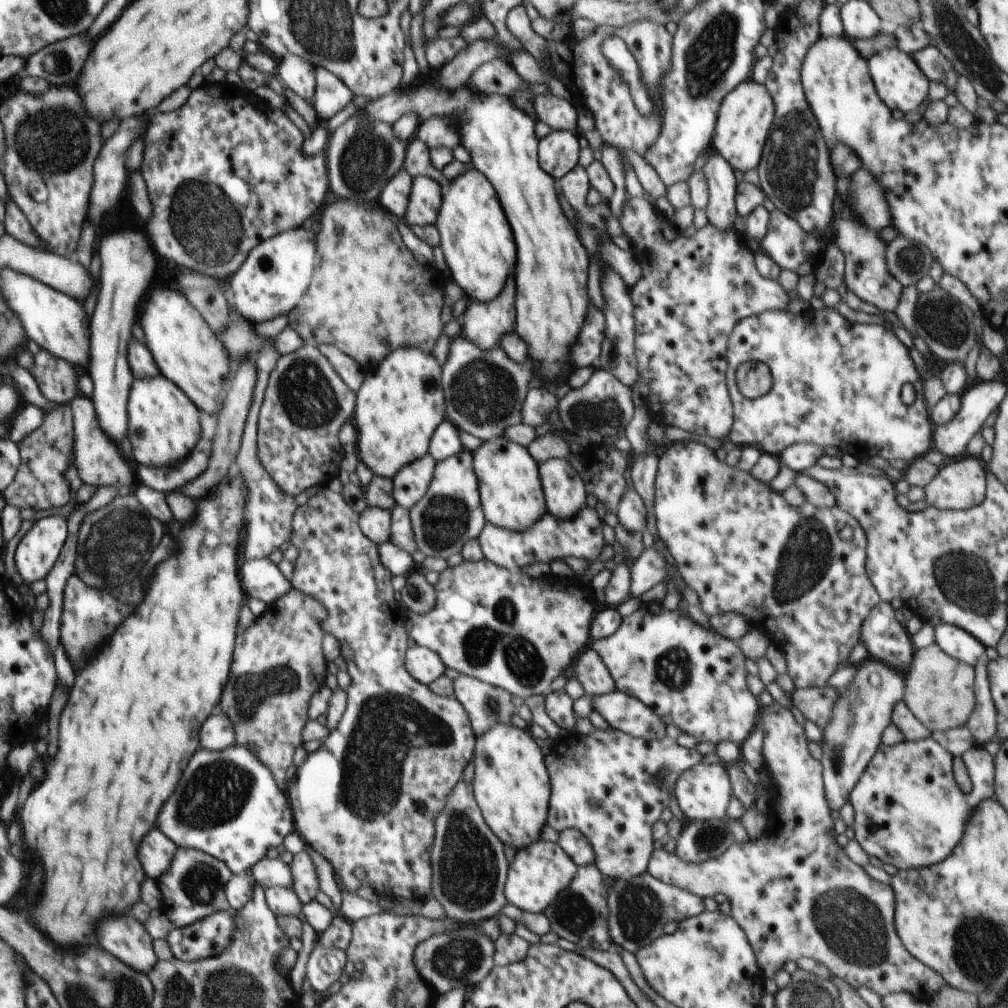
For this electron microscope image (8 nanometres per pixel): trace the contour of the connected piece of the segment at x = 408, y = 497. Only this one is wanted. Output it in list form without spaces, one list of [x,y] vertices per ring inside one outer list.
[[[431,454],[403,466],[392,478],[393,497],[398,505],[411,509],[430,486],[437,462]]]

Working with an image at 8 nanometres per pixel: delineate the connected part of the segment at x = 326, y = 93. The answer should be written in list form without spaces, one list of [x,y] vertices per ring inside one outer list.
[[[318,67],[315,68],[315,73],[317,88],[311,102],[321,120],[330,120],[352,102],[355,94],[329,70]]]

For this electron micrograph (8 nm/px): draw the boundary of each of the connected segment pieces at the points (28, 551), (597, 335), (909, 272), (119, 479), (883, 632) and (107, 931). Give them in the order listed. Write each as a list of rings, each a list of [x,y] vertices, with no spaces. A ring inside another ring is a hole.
[[[46,516],[35,521],[22,537],[15,551],[14,564],[24,582],[45,580],[62,552],[68,538],[62,516]]]
[[[589,306],[582,326],[582,332],[578,336],[576,346],[572,346],[572,364],[576,368],[598,367],[601,355],[601,346],[605,339],[606,321],[603,312],[599,308]]]
[[[900,234],[888,243],[885,255],[888,270],[903,287],[916,285],[929,274],[934,260],[931,250],[921,242]]]
[[[77,394],[69,404],[74,411],[74,430],[77,431],[75,454],[75,466],[79,474],[80,484],[86,483],[97,487],[130,488],[134,482],[134,472],[128,464],[124,464],[124,458],[120,450],[116,448],[114,440],[101,429],[97,412],[91,398]]]
[[[880,601],[865,618],[860,641],[866,643],[872,659],[882,661],[898,670],[908,671],[913,661],[914,648],[910,634],[904,629],[888,601]]]
[[[110,918],[98,926],[98,942],[104,950],[122,958],[134,970],[142,970],[146,976],[159,961],[150,933],[134,918]]]

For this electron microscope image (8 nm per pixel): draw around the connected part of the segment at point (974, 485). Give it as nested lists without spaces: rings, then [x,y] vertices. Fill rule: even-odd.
[[[964,455],[961,458],[949,460],[936,473],[936,476],[923,488],[928,506],[940,510],[956,509],[961,511],[975,507],[985,499],[987,489],[986,465],[980,456]]]

